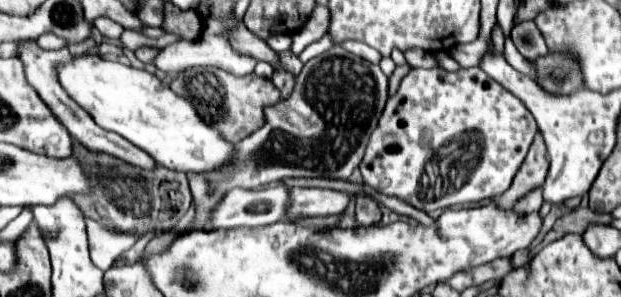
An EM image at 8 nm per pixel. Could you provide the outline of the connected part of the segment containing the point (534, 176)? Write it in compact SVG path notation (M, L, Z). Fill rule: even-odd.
M537 134L537 138L533 140L533 144L529 148L529 154L527 154L523 166L519 168L517 176L513 178L511 188L507 192L503 192L501 196L493 198L495 206L511 210L517 200L527 196L531 190L543 186L545 176L547 176L547 168L549 168L547 148L545 148L545 142L543 142L541 134Z

